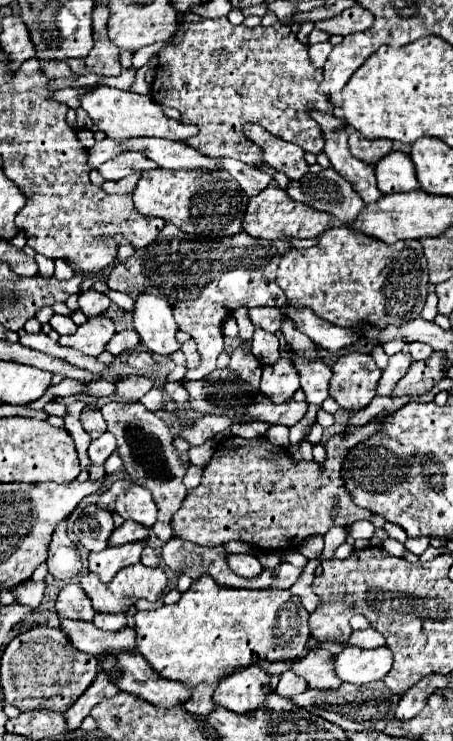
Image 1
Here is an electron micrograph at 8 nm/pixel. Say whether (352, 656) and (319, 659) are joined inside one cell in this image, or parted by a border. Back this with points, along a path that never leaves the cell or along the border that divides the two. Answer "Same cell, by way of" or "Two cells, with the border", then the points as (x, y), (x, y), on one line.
Two cells, with the border (332, 655), (334, 674), (337, 674), (338, 680), (341, 680), (342, 682)

